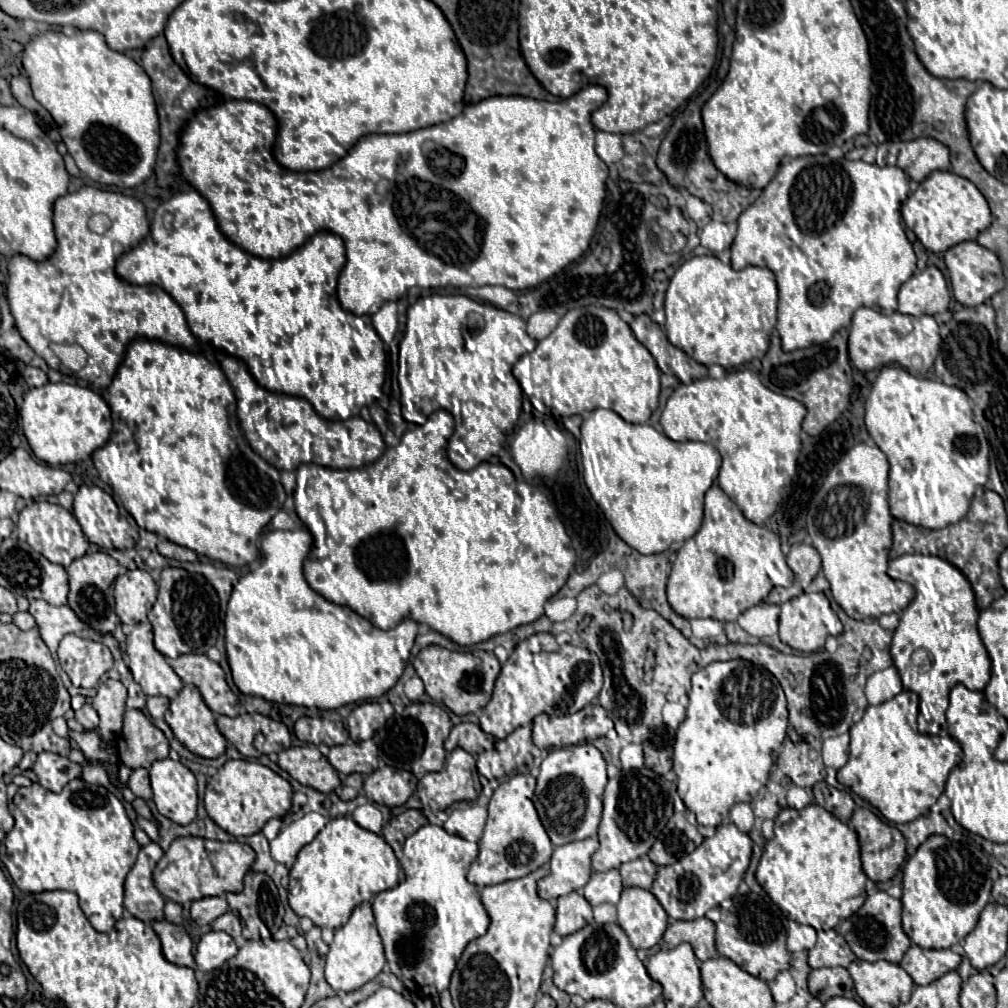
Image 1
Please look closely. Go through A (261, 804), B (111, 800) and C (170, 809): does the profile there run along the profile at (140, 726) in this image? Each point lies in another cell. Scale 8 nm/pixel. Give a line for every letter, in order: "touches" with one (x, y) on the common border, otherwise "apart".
A: apart
B: apart
C: touches (156, 760)

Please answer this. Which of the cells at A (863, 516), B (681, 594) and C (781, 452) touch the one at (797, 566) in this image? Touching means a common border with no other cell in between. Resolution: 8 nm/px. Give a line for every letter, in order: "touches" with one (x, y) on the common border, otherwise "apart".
A: touches (818, 553)
B: touches (790, 569)
C: apart

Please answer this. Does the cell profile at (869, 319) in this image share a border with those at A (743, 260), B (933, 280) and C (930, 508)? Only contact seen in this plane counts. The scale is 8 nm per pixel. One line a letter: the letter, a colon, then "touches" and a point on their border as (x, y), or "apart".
A: touches (869, 307)
B: touches (914, 315)
C: touches (903, 368)

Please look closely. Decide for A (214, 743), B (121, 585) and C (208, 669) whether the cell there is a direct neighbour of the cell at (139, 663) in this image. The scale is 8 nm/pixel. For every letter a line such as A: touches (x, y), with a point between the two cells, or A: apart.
A: touches (178, 692)
B: touches (138, 622)
C: touches (175, 671)

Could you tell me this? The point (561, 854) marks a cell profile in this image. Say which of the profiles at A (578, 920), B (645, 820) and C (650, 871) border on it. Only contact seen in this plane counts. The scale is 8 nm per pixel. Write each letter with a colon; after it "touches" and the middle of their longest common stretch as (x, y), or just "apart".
A: touches (567, 893)
B: touches (598, 846)
C: apart

